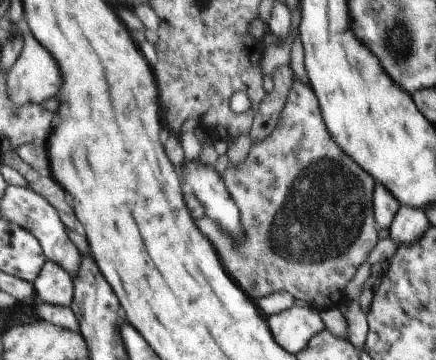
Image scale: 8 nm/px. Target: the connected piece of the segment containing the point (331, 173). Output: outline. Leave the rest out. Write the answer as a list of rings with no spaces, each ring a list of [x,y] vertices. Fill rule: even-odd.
[[[295,75],[287,104],[273,134],[253,145],[245,162],[229,165],[223,176],[241,211],[245,228],[243,240],[231,238],[213,218],[207,216],[201,218],[197,226],[209,236],[211,244],[221,248],[221,258],[231,276],[237,278],[239,272],[243,280],[251,284],[241,288],[245,288],[253,300],[287,291],[317,312],[333,308],[345,300],[343,288],[347,280],[359,264],[367,262],[367,256],[378,240],[371,202],[376,181],[333,140],[321,117],[316,93],[309,84],[301,84]]]

